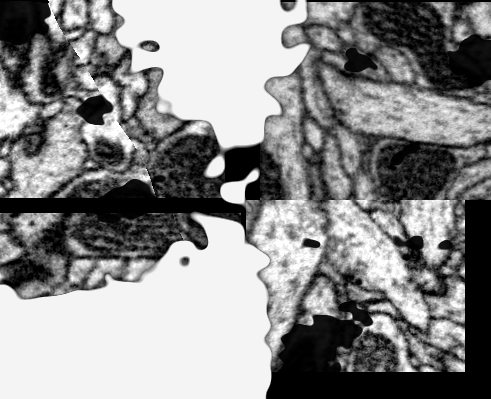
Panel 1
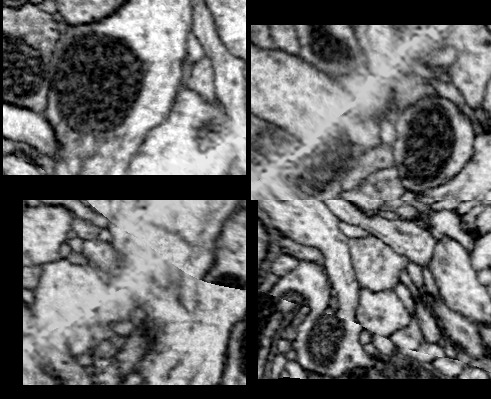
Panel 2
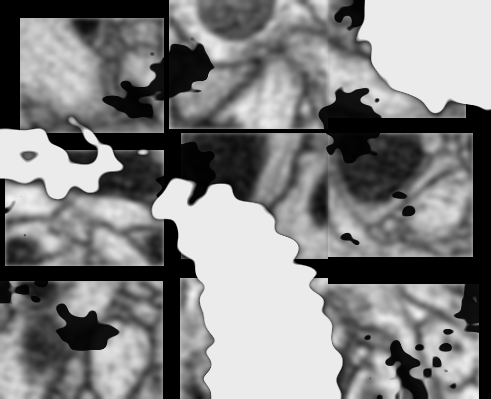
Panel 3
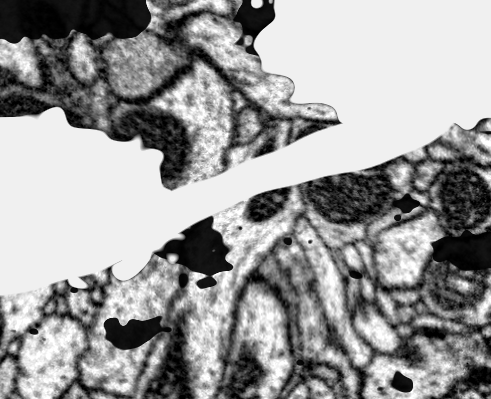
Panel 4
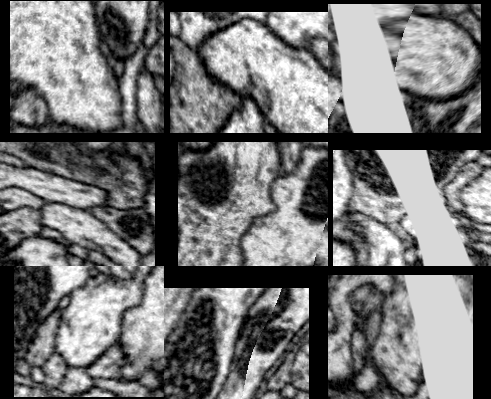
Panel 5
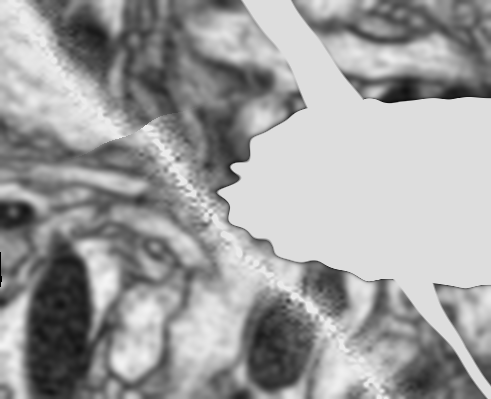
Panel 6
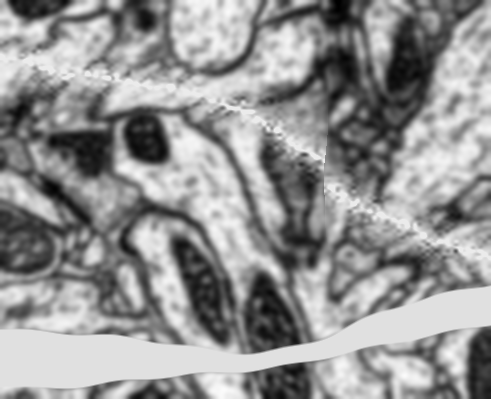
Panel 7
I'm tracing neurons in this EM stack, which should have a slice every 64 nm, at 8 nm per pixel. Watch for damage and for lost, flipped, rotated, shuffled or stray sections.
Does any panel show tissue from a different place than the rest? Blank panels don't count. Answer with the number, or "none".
none

